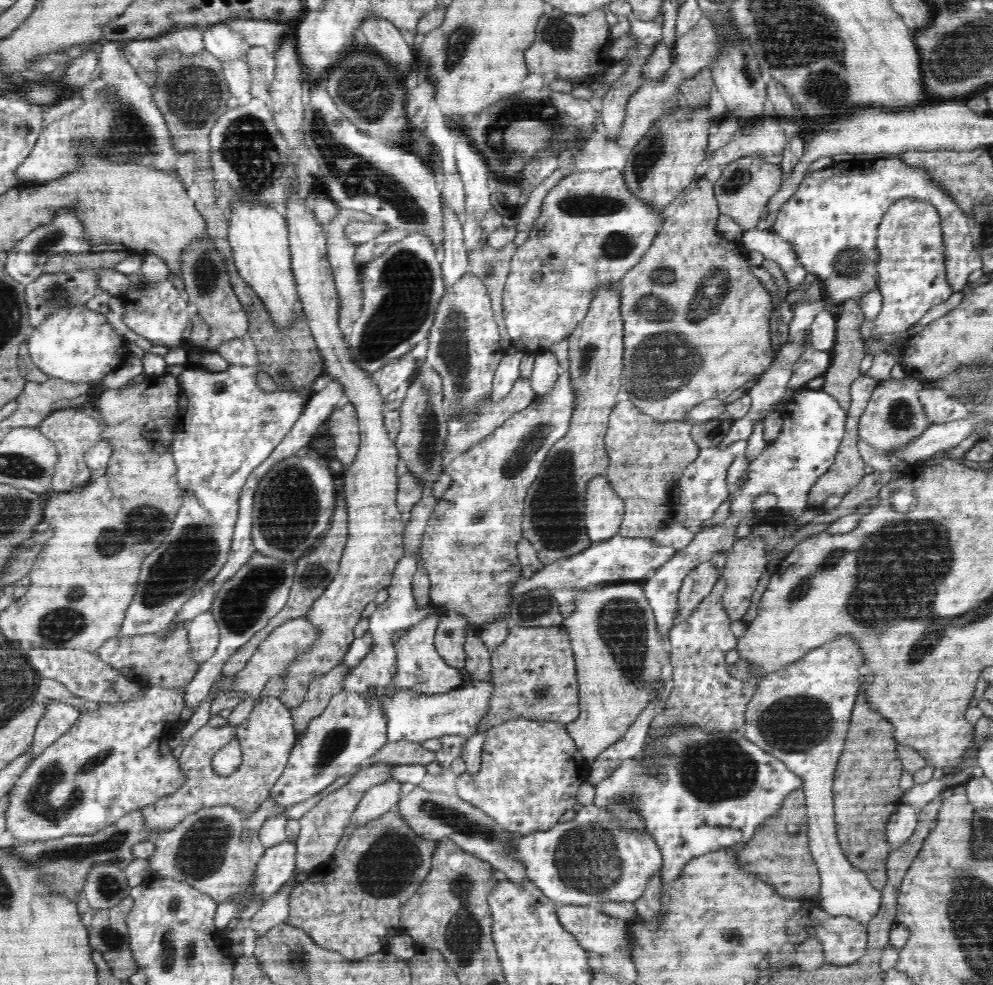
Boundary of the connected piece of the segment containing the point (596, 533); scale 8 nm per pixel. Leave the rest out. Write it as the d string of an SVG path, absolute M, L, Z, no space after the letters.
M605 475L594 476L586 486L585 524L591 542L598 544L618 534L625 511L624 501L611 489Z

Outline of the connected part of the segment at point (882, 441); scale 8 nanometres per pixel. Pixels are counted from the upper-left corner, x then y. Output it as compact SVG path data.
M908 376L880 382L876 390L872 391L869 404L860 418L859 438L874 446L876 451L884 453L892 450L896 452L901 446L917 439L932 424L918 397L918 391L924 390L924 384L925 382Z

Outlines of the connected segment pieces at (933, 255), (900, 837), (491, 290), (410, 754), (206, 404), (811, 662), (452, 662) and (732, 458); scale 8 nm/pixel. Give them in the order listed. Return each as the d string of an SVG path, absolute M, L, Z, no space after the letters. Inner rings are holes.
M906 198L890 204L878 226L877 248L880 249L877 288L883 296L883 307L873 321L865 320L859 326L859 335L864 341L872 336L907 330L932 306L948 300L954 292L945 279L940 217L930 203Z
M912 805L897 806L887 822L886 840L890 845L890 850L896 850L914 834L919 811Z
M508 243L503 249L493 249L488 244L478 244L474 252L468 252L469 272L474 273L486 285L501 340L509 346L510 339L503 317L503 292L510 272L513 254L517 246Z
M400 740L387 741L372 758L368 758L357 768L366 768L377 762L392 762L398 764L422 764L426 766L436 760L436 751L424 748L421 743Z
M247 332L211 351L229 362L226 370L208 372L192 364L177 376L180 384L175 418L178 434L172 450L180 488L190 492L184 494L184 504L170 534L142 564L136 584L138 592L134 592L132 606L119 632L125 638L156 634L169 628L184 604L222 570L230 554L240 492L246 480L288 435L307 403L299 392L269 392L258 388L258 353Z
M838 638L816 650L808 650L800 660L796 660L784 671L764 676L755 684L755 692L748 703L745 714L745 737L764 752L781 760L796 776L802 779L802 790L808 817L809 849L820 872L822 886L820 905L830 916L848 916L859 923L868 922L882 904L882 892L874 889L868 876L854 868L846 858L837 839L835 810L833 807L832 785L839 756L844 748L849 729L851 712L859 693L859 678L862 676L862 652L850 638Z
M447 610L439 615L438 626L433 639L437 653L446 665L464 670L466 655L464 642L468 636L468 619L462 613Z
M732 442L726 449L715 446L714 449L700 450L699 456L683 472L679 480L679 500L686 521L704 521L712 518L718 507L730 497L726 483L726 471L740 457L745 455L747 443Z

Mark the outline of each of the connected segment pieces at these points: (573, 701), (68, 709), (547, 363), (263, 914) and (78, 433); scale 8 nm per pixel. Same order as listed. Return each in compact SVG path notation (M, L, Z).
M564 625L549 627L523 627L514 626L509 628L506 640L502 646L498 646L491 653L492 675L491 683L493 691L488 701L488 712L483 716L477 726L477 730L490 730L502 722L514 720L514 718L530 718L532 720L558 721L569 724L579 717L579 683L577 682L577 669L570 643L568 629Z
M50 699L45 704L44 714L38 721L33 735L32 758L37 757L57 738L60 738L78 720L81 715L76 707L56 699Z
M550 350L535 354L535 363L530 376L531 388L537 397L549 394L560 375L558 359Z
M295 880L285 883L278 893L270 897L251 919L251 928L256 936L268 934L270 928L286 923L290 914L290 898L297 886Z
M78 409L54 410L39 426L41 434L52 441L56 446L59 458L56 464L56 474L51 480L51 491L68 492L72 488L85 486L92 471L86 465L85 455L91 450L96 442L101 440L102 425L97 420L84 414Z

